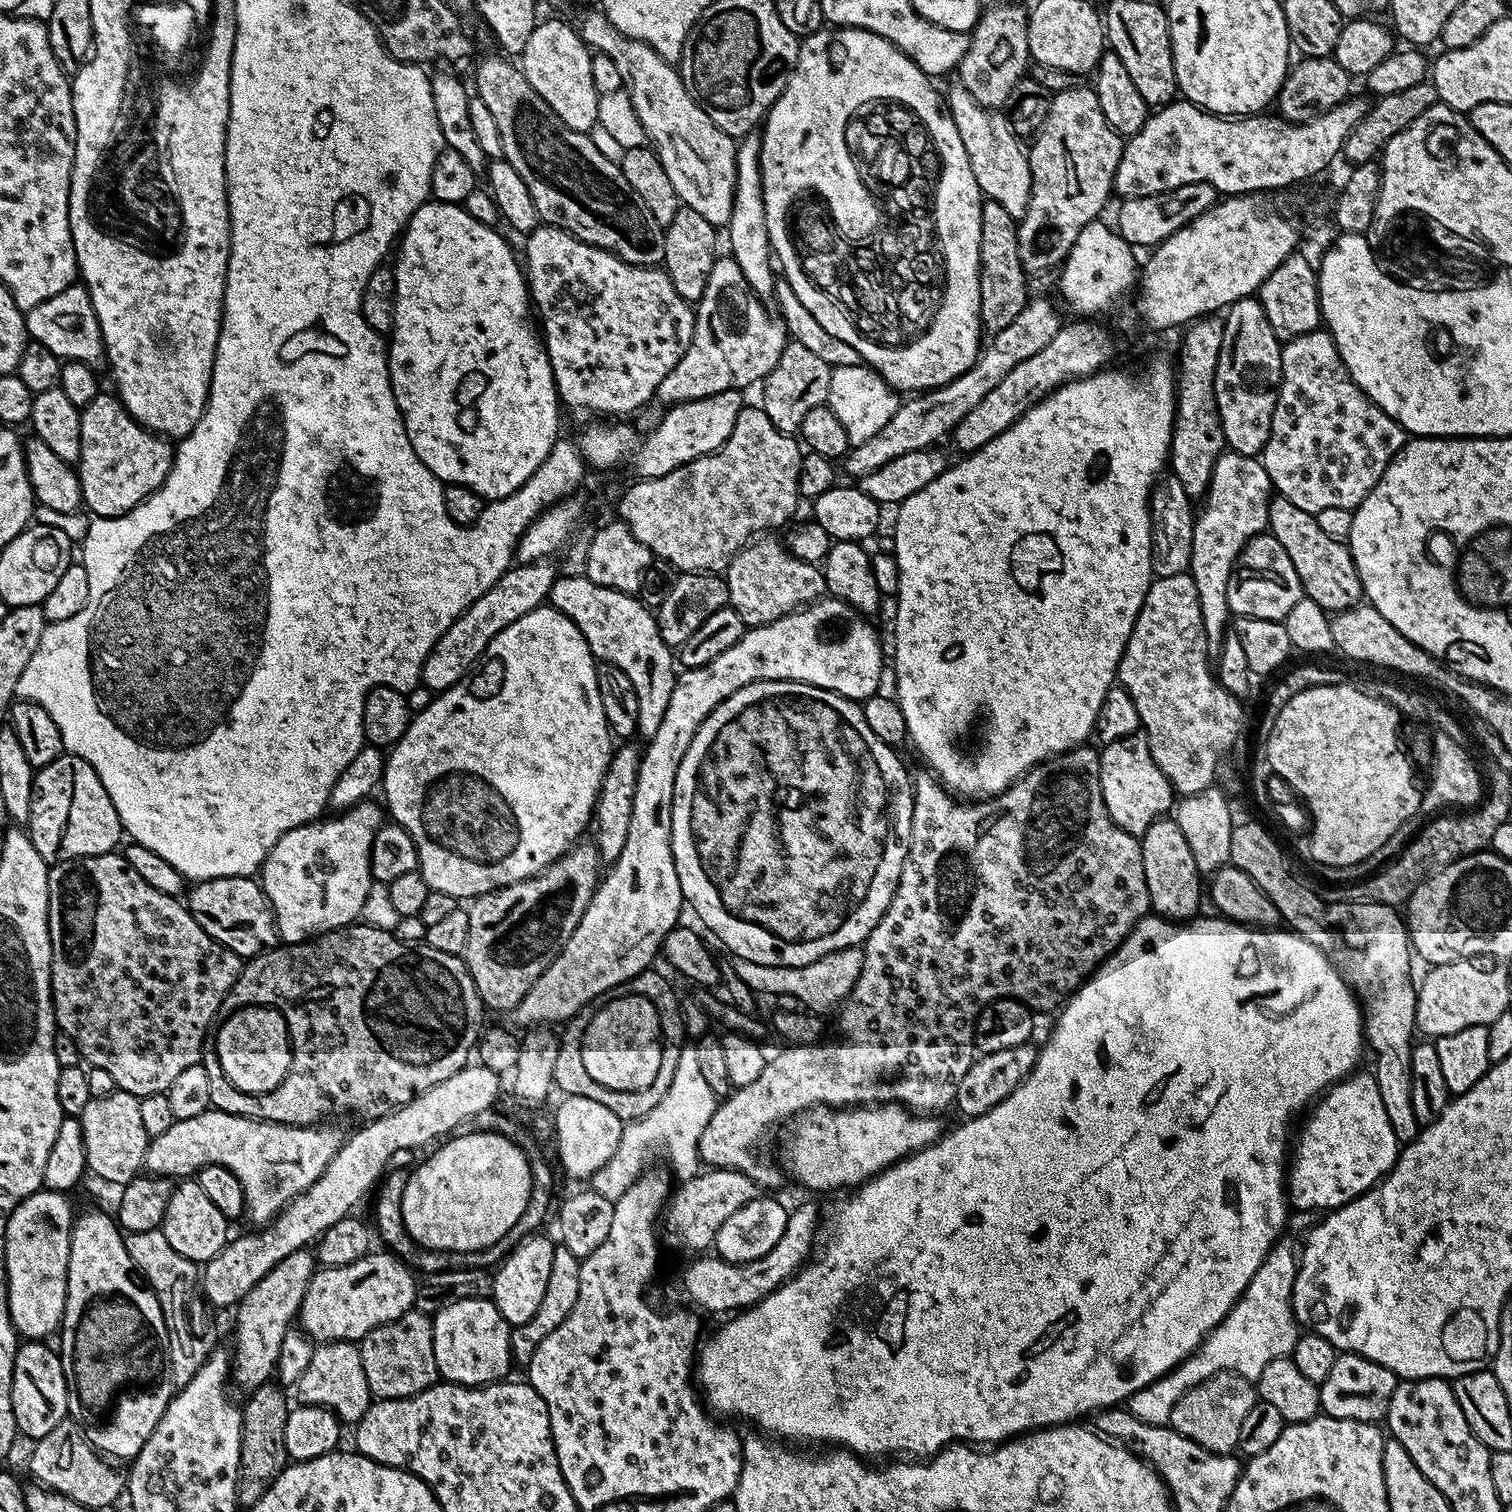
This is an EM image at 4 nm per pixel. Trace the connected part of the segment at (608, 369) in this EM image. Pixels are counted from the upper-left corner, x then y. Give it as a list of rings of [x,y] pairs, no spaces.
[[[541,223],[533,232],[527,233],[524,244],[524,256],[522,252],[522,264],[526,269],[526,279],[530,293],[531,303],[540,311],[540,320],[544,323],[542,339],[545,348],[548,349],[548,361],[552,367],[552,373],[556,379],[556,394],[565,409],[568,408],[576,416],[588,416],[593,412],[600,418],[628,418],[631,412],[636,412],[647,400],[651,401],[656,395],[662,378],[666,378],[678,366],[678,362],[686,354],[690,342],[694,338],[694,326],[696,314],[693,305],[674,290],[674,282],[670,282],[668,273],[663,267],[653,266],[643,268],[641,264],[627,264],[622,258],[610,254],[601,248],[590,246],[578,238],[574,238],[566,230],[555,228],[553,224]]]

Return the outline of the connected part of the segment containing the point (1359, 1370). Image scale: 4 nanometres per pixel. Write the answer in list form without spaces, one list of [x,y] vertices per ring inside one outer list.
[[[1340,1352],[1330,1374],[1319,1384],[1320,1411],[1325,1416],[1357,1420],[1358,1422],[1380,1422],[1388,1415],[1390,1398],[1394,1394],[1398,1377],[1386,1366],[1368,1360],[1353,1352]]]

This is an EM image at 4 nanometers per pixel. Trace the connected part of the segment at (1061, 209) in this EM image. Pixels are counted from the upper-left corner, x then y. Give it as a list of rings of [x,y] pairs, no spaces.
[[[1091,87],[1071,88],[1053,95],[1050,114],[1030,144],[1032,193],[1016,229],[1020,260],[1029,273],[1059,269],[1080,231],[1099,217],[1096,215],[1103,210],[1108,195],[1113,195],[1124,145],[1125,141],[1106,122]]]

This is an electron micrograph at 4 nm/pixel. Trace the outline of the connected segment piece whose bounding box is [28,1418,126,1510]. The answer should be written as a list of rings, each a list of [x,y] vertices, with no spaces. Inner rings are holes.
[[[66,1418],[50,1434],[35,1441],[32,1457],[28,1460],[28,1468],[32,1471],[31,1479],[55,1492],[74,1498],[82,1506],[90,1506],[100,1510],[116,1499],[121,1499],[126,1488],[126,1476],[123,1471],[115,1472],[109,1461],[97,1452],[87,1440],[79,1424],[71,1418]],[[108,1463],[108,1464],[107,1464]]]

